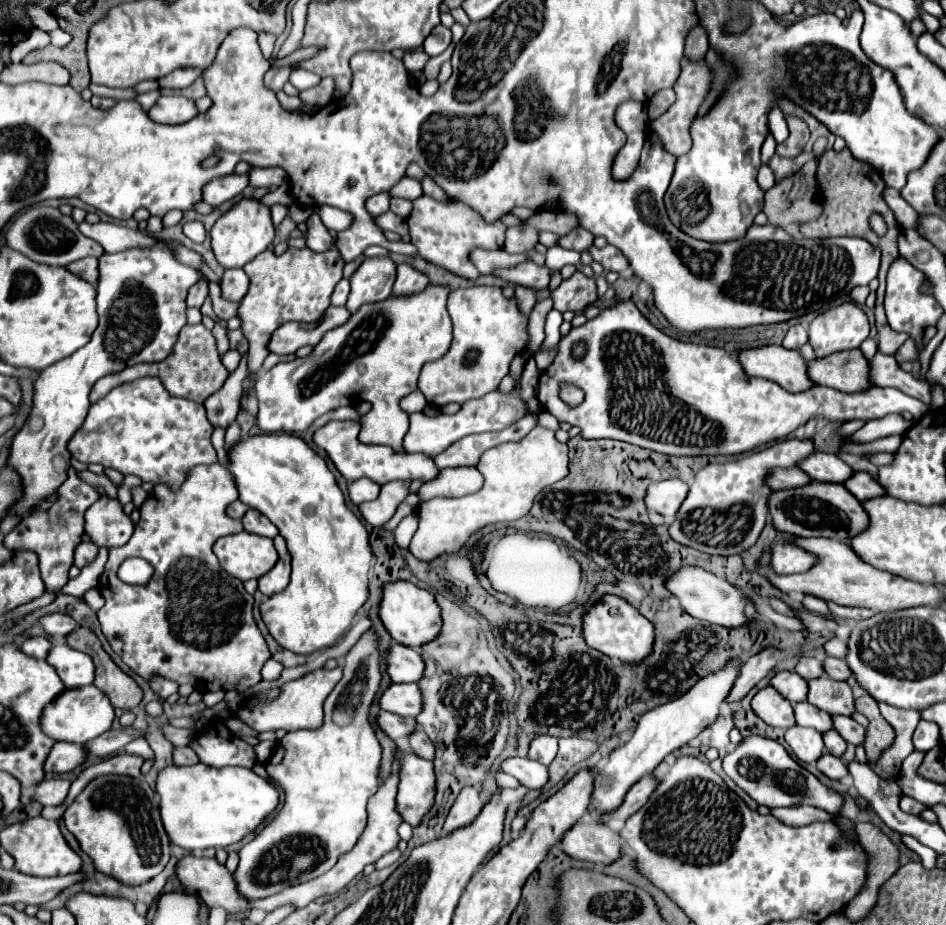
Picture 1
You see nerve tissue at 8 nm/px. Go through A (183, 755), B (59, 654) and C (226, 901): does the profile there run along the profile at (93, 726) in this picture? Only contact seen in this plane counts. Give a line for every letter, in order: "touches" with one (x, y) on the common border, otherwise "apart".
A: apart
B: touches (78, 687)
C: apart

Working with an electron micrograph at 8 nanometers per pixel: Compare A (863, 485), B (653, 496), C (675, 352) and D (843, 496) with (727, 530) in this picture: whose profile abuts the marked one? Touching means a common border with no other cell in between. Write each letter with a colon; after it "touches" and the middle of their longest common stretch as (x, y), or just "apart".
A: apart
B: touches (680, 505)
C: touches (774, 441)
D: touches (765, 503)

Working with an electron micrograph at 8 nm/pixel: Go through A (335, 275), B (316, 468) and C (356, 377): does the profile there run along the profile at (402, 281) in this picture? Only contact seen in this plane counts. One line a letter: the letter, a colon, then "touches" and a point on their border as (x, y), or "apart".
A: apart
B: apart
C: touches (410, 293)

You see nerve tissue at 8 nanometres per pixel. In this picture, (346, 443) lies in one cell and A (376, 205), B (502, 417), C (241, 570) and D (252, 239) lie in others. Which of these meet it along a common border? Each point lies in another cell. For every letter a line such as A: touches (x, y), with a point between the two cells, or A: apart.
A: apart
B: touches (419, 452)
C: apart
D: apart

